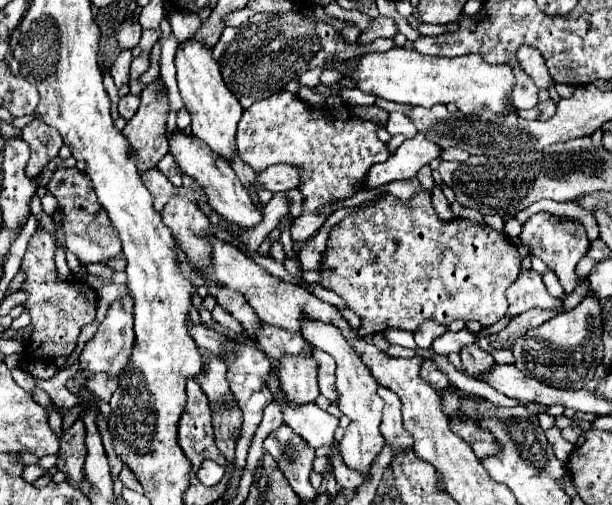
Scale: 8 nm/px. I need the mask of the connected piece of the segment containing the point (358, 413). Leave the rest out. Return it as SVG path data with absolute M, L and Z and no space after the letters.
M302 318L302 336L318 350L330 354L338 368L336 368L336 392L338 392L338 408L342 414L346 414L352 422L344 430L344 438L340 440L338 448L342 452L344 464L364 476L368 480L370 468L380 454L384 446L384 438L380 434L380 420L382 420L382 398L376 394L378 384L374 382L374 376L370 374L368 366L358 358L358 354L352 350L352 346L342 338L342 332L338 332L338 326L328 322L318 322L314 318Z

